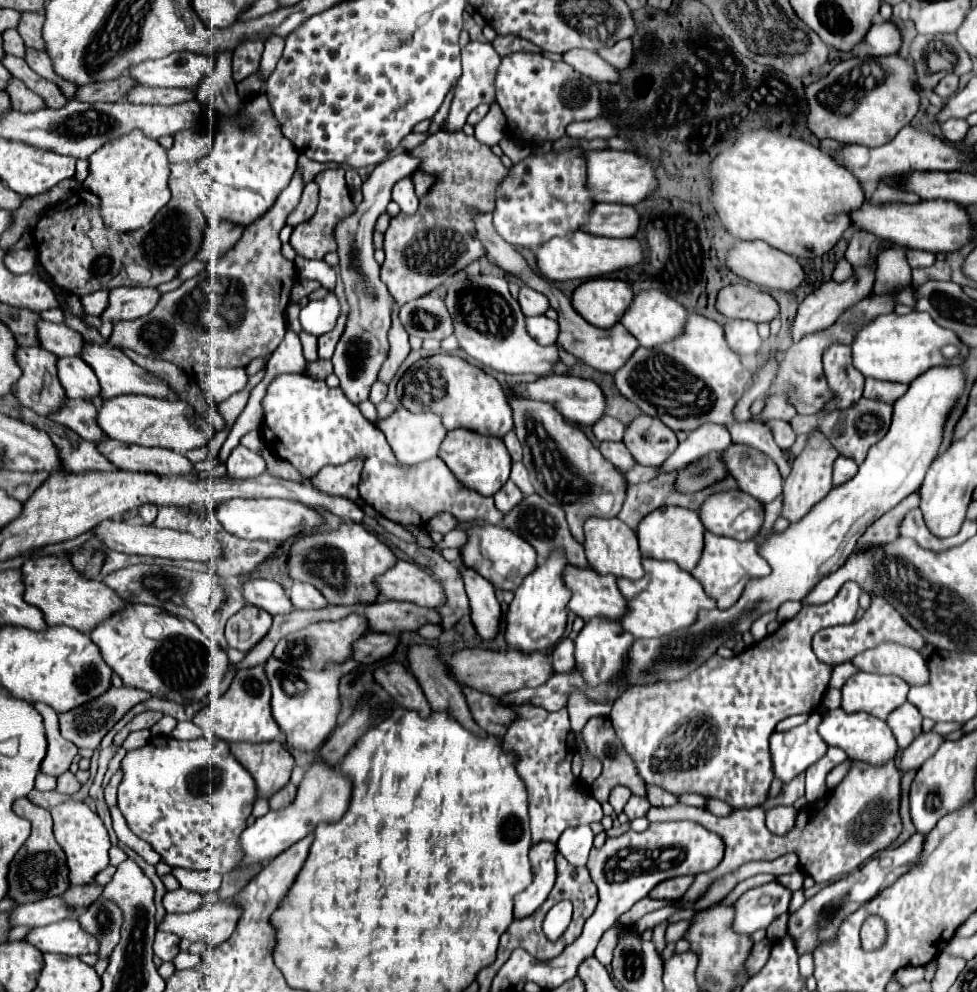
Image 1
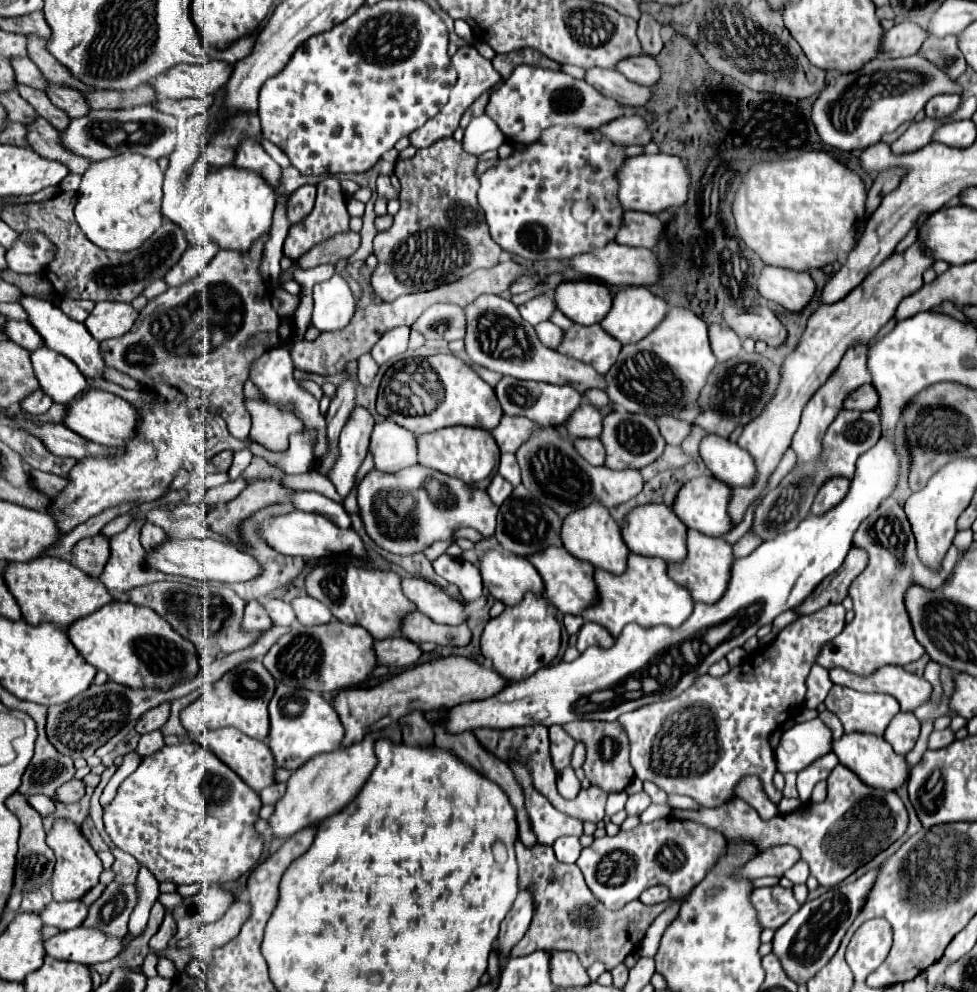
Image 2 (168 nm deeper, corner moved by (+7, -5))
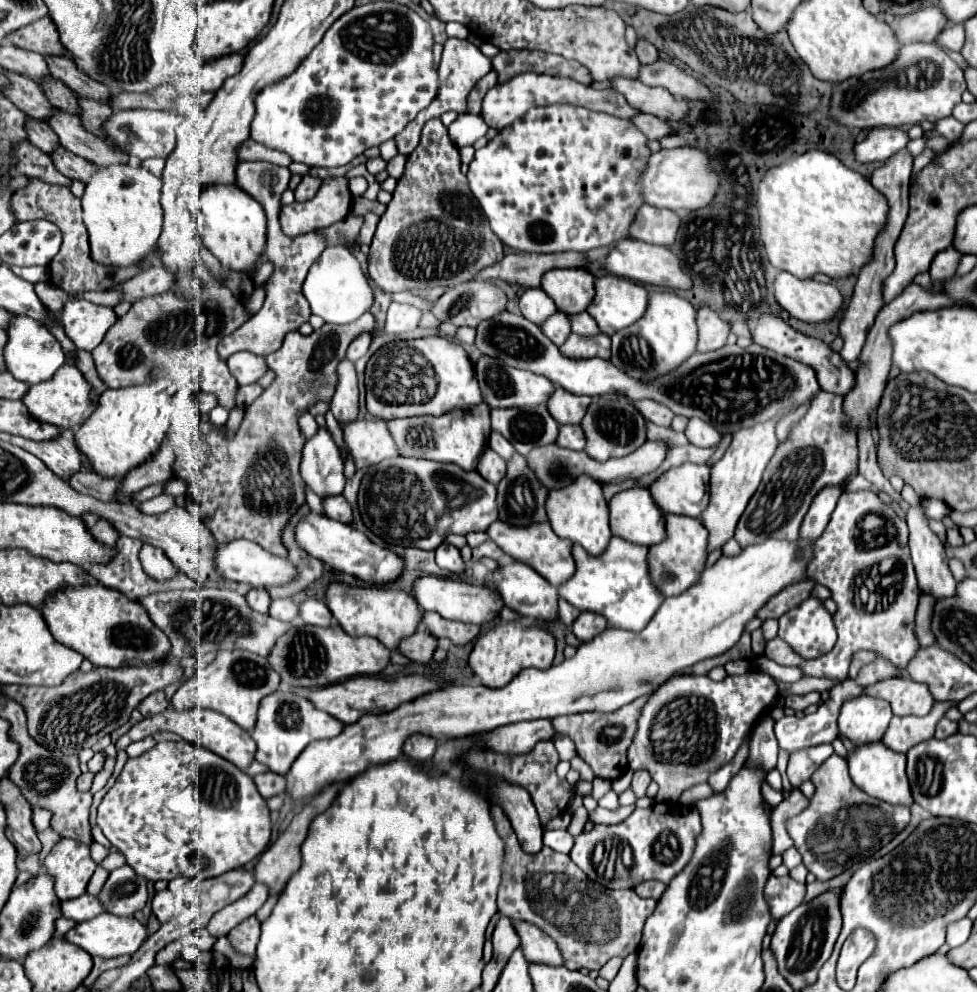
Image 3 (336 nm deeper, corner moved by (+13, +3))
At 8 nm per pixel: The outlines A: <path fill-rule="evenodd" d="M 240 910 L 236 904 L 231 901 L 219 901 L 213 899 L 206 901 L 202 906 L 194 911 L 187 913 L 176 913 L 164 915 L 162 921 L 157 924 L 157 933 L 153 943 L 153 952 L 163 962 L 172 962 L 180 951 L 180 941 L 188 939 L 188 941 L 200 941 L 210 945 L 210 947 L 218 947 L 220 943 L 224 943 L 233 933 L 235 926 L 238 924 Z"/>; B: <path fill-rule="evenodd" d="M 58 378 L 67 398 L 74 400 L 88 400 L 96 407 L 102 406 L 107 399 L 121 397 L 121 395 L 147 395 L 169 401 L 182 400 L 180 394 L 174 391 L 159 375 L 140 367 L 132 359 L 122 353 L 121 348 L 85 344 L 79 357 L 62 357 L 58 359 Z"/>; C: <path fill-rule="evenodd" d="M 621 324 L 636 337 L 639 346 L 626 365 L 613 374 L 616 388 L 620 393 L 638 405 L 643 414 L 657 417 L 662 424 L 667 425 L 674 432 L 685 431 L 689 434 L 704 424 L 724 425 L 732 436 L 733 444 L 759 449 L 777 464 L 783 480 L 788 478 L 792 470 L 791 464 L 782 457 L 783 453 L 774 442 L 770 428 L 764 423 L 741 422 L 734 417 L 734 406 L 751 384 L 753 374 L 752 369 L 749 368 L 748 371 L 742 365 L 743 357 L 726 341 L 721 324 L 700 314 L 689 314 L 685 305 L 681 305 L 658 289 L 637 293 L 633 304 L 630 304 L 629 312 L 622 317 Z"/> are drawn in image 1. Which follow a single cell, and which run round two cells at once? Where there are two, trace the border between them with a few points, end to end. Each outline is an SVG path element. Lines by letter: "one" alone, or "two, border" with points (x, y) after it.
A: two, border (157, 931), (173, 932), (181, 937)
B: two, border (79, 356), (93, 369), (101, 388), (101, 394), (105, 399)
C: two, border (689, 314), (683, 333), (674, 340), (653, 347), (639, 346)

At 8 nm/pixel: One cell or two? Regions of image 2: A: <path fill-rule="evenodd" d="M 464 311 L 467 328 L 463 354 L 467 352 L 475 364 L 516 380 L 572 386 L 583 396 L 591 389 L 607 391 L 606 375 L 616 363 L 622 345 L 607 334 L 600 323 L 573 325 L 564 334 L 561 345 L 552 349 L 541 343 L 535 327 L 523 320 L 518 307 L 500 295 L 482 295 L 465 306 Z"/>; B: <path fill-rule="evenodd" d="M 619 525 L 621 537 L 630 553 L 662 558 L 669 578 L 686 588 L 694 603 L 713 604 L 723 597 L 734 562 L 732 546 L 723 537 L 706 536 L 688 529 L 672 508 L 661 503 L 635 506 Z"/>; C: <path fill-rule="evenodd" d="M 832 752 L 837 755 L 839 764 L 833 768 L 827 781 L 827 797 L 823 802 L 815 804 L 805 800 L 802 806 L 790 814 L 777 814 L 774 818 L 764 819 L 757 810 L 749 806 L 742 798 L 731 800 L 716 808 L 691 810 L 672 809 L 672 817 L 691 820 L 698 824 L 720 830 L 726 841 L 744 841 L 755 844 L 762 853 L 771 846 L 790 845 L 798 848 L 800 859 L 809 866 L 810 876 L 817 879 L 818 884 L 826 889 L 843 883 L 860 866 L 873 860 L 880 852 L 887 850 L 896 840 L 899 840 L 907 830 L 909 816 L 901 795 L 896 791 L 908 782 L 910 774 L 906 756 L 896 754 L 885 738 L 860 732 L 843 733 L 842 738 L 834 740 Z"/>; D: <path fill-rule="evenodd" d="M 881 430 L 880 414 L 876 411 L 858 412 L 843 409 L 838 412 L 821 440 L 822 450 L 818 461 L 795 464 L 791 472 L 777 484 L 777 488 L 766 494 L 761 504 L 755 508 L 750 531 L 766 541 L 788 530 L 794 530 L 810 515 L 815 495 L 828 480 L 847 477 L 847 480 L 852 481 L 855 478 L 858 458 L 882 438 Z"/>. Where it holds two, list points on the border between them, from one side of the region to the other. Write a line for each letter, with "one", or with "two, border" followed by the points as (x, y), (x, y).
A: two, border (556, 350), (589, 363), (605, 375)
B: two, border (688, 529), (685, 538), (686, 554), (679, 561), (668, 561), (666, 563)
C: two, border (840, 763), (850, 769), (867, 785), (895, 792)
D: one

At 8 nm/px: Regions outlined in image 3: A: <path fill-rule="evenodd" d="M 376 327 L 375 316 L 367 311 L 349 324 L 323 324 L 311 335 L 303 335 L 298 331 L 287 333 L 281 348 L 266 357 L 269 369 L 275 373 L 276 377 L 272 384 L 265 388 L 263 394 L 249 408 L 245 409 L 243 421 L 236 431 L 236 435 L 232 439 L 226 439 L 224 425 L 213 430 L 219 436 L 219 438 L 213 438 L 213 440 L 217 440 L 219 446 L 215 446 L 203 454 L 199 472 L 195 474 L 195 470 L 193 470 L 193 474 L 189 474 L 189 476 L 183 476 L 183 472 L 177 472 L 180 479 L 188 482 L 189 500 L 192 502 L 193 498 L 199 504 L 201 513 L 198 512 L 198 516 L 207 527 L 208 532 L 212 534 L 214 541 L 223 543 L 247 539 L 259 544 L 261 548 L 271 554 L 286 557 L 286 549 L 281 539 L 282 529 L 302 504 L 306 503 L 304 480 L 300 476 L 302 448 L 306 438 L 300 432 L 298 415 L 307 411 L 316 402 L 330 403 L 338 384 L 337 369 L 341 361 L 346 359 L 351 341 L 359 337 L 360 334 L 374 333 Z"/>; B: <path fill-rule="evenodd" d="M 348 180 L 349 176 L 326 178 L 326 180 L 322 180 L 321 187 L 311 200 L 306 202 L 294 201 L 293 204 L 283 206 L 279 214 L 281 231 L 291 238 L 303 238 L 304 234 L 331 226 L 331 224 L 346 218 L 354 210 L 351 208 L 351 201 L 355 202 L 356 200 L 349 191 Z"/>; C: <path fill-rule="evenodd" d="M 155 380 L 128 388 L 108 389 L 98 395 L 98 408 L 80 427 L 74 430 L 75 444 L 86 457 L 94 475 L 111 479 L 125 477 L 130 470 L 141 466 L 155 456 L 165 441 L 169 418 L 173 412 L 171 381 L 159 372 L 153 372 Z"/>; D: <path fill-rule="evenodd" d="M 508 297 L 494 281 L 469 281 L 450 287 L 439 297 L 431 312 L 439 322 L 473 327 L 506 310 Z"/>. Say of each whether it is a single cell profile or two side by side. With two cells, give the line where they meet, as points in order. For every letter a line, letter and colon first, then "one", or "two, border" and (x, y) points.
A: one
B: one
C: one
D: one

